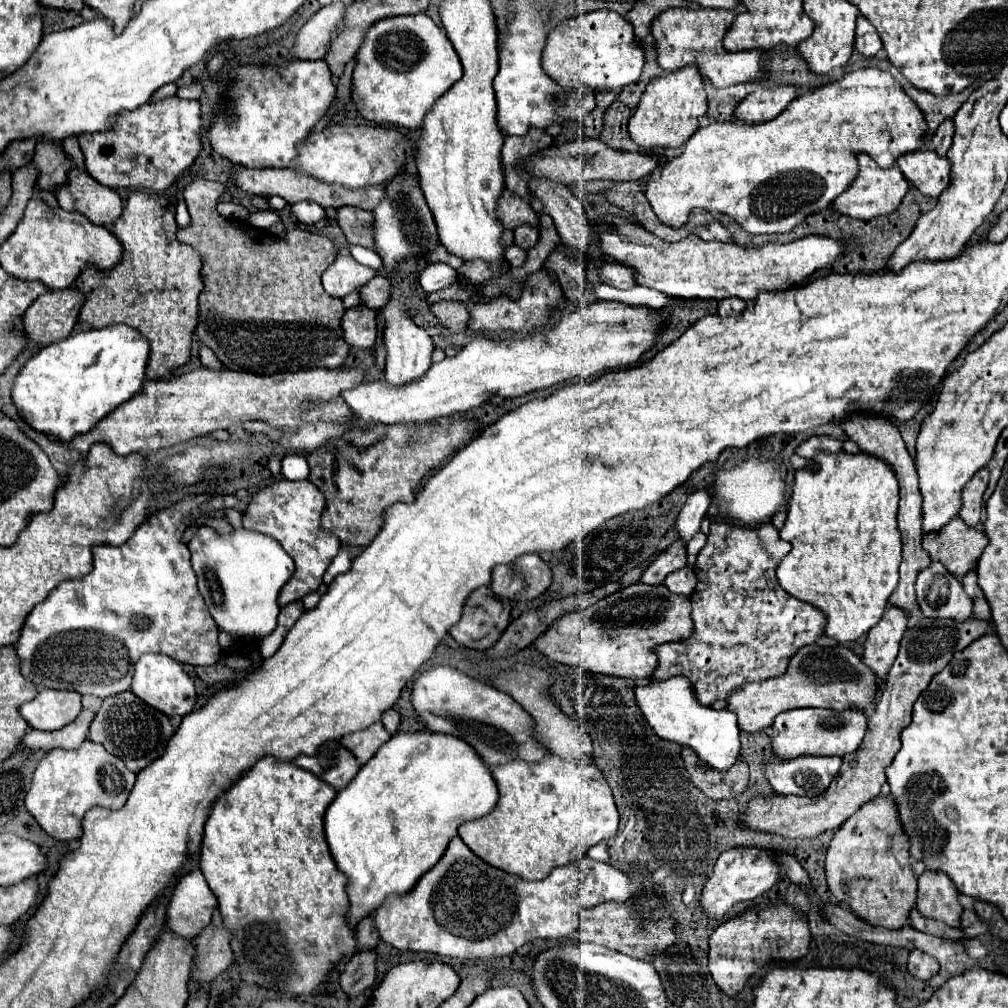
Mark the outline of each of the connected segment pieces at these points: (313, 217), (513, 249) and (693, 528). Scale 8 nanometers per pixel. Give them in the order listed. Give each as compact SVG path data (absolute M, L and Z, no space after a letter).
M298 202L298 204L292 204L292 214L296 216L298 222L302 224L316 224L324 218L324 208L320 204L314 204L314 202Z
M512 244L512 246L508 246L508 248L506 248L506 260L508 260L508 264L510 264L510 266L524 266L526 258L528 258L528 252L526 252L526 250L522 250L520 246Z
M696 490L688 496L684 508L678 514L676 520L676 528L678 528L678 536L682 540L690 540L698 530L700 530L700 522L702 516L706 514L706 510L710 508L710 492L706 490Z

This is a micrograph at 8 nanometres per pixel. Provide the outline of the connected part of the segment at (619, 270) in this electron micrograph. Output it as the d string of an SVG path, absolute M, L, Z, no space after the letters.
M604 262L600 266L600 280L608 286L614 286L614 288L634 288L636 282L634 282L634 276L632 276L632 270L618 264L618 262Z

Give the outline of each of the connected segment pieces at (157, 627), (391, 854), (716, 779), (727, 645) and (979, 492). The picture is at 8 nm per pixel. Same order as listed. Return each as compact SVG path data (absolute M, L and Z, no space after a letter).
M186 498L184 502L150 516L122 546L94 546L94 570L80 580L68 580L54 588L50 596L26 618L20 640L14 646L20 656L20 670L24 678L28 678L36 688L74 690L80 694L108 698L130 690L134 664L146 652L162 652L192 666L212 666L218 662L222 654L218 646L218 626L198 592L196 574L190 566L190 552L182 542L186 526L202 514L200 504L206 500L210 498Z
M398 732L392 736L390 742L382 744L380 746L380 752L374 754L372 760L368 760L358 776L352 780L352 784L348 784L344 790L338 792L338 796L334 798L334 802L328 806L326 810L326 816L324 816L324 830L326 830L326 838L328 838L328 846L338 846L338 852L360 852L360 856L352 856L352 858L358 858L358 860L350 860L348 856L348 862L344 866L350 866L350 864L360 864L360 874L354 874L354 870L346 870L350 872L348 876L354 876L350 878L350 884L348 884L348 900L350 900L350 906L348 906L348 912L346 912L346 922L350 928L354 928L360 920L364 920L366 916L372 916L380 906L382 902L386 902L388 896L402 896L402 894L408 894L416 882L420 880L422 874L426 874L444 854L450 838L458 832L458 826L468 822L468 820L474 820L474 818L482 818L486 816L494 806L496 806L496 800L498 800L498 788L496 788L496 782L494 778L490 776L488 772L488 766L482 762L482 758L478 758L478 754L474 752L474 748L470 748L466 742L454 738L454 736L444 736L444 734L432 734L432 732Z
M682 748L682 760L684 760L684 766L690 774L690 780L702 792L706 792L708 798L722 800L722 798L732 798L734 796L732 786L734 786L736 778L732 776L732 772L714 772L712 768L706 768L698 760L698 754L692 748Z
M730 520L714 522L710 526L708 542L700 550L694 564L698 586L690 596L690 602L696 632L684 642L670 642L662 644L662 648L656 648L658 668L654 670L654 678L662 680L682 674L692 682L700 704L710 706L714 700L726 700L748 682L762 682L774 676L782 676L794 652L806 644L814 644L826 626L826 618L822 612L818 612L818 608L802 604L788 592L782 592L782 586L776 578L776 568L778 560L782 560L788 552L790 544L780 538L772 522L762 524L762 528L738 528L736 524L730 524Z
M982 468L978 474L970 478L966 488L962 490L962 508L960 508L960 518L966 522L970 528L978 528L980 518L982 518L982 506L984 506L984 490L988 486L988 470Z

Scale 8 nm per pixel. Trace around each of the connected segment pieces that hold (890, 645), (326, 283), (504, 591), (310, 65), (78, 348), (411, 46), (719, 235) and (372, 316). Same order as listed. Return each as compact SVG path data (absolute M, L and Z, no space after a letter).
M886 608L882 620L868 632L868 640L864 644L862 660L880 676L884 678L896 660L898 646L902 634L906 630L908 618L898 608Z
M340 248L336 260L328 266L328 270L322 274L322 286L330 296L346 296L360 286L364 286L376 272L368 266L358 264L348 248Z
M522 554L512 564L492 570L492 590L510 600L534 600L552 584L552 570L538 554Z
M296 60L280 68L276 66L268 66L268 68L238 66L234 74L236 76L234 76L230 96L216 110L212 128L208 132L214 152L246 168L284 168L284 166L288 168L292 160L296 158L296 142L308 136L308 132L326 114L328 106L334 100L336 86L332 84L332 74L330 74L328 64L324 60L318 60L318 62Z
M114 324L106 328L80 330L64 340L44 346L38 350L18 372L12 386L12 402L22 420L26 420L34 430L60 438L62 442L72 440L76 434L92 430L104 416L116 410L120 404L128 402L132 396L142 392L146 380L146 364L150 356L148 340L126 324Z
M426 14L414 16L394 16L376 22L368 32L366 38L356 54L358 64L354 68L352 84L354 84L354 102L362 118L372 120L376 124L392 124L398 128L416 130L420 128L424 114L432 108L432 104L446 94L460 78L462 78L462 64L460 58L450 44L448 36L442 28L438 28L432 18Z
M714 222L714 232L708 232L706 226L702 226L702 232L698 232L698 236L702 240L718 240L718 242L726 242L726 240L732 240L732 234L730 230L726 230L724 226L720 228L718 222Z
M362 304L348 308L342 316L342 332L344 332L344 340L352 348L360 348L360 350L372 348L378 336L376 312Z

